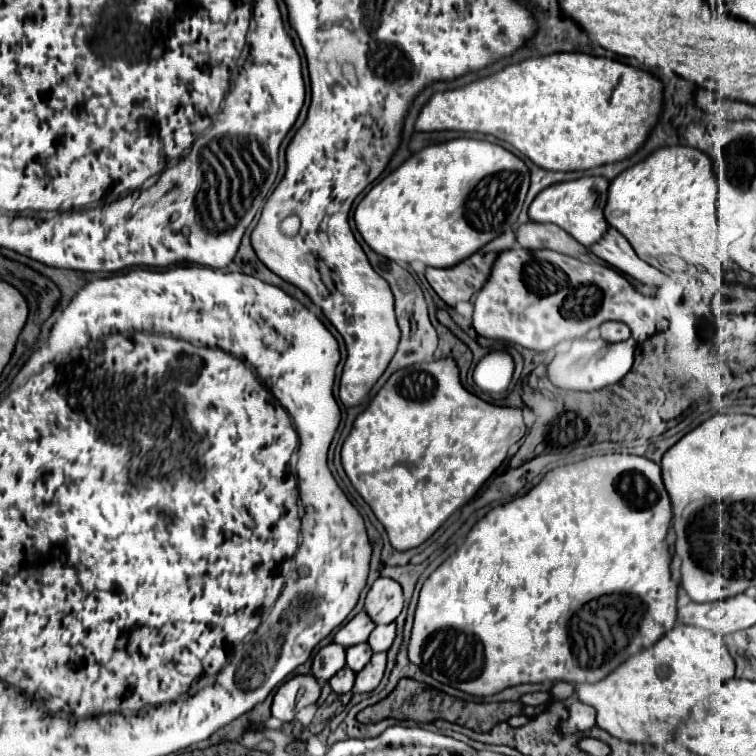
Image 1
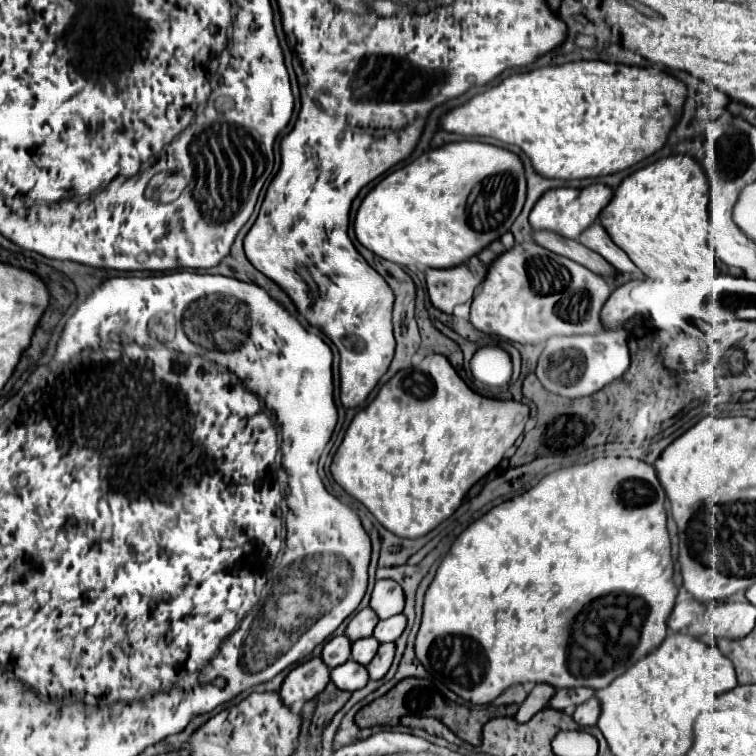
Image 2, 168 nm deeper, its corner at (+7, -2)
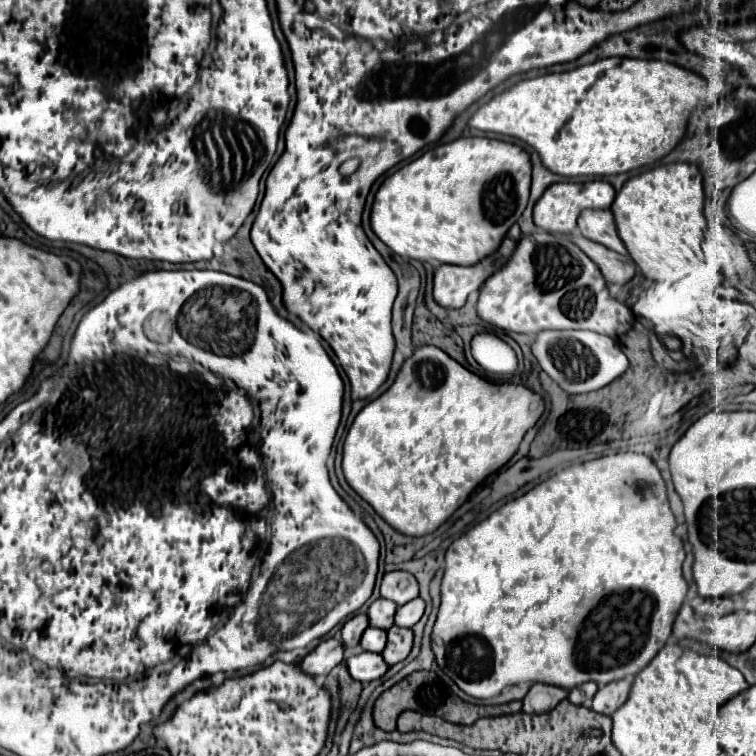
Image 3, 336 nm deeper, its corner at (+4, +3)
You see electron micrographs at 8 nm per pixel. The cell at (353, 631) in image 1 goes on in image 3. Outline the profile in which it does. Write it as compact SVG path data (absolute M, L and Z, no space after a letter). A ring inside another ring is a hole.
M378 598L370 608L368 608L368 618L370 618L370 626L388 630L394 626L394 614L398 610L398 604L386 598Z

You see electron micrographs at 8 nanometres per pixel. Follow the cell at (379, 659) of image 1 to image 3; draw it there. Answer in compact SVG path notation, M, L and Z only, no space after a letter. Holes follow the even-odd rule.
M392 626L388 630L388 644L386 644L382 656L392 666L396 662L406 660L406 656L412 650L412 644L414 644L414 632L412 632L412 628Z

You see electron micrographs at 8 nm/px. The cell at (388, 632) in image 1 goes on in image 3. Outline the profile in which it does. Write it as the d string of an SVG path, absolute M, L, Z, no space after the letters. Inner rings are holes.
M414 598L408 604L400 606L396 612L396 626L404 626L404 628L412 628L424 614L424 600L422 598Z

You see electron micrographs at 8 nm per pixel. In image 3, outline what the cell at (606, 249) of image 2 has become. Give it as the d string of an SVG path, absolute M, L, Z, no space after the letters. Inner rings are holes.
M584 210L578 218L578 226L584 238L598 242L618 254L628 254L618 236L612 210Z

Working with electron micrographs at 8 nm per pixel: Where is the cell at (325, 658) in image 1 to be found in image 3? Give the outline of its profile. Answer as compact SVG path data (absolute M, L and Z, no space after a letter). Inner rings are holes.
M356 614L354 618L350 618L342 628L344 646L356 646L366 628L368 628L368 616L366 614Z

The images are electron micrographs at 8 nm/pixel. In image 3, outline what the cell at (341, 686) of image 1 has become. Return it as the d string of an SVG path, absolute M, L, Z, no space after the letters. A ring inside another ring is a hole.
M362 652L358 656L352 656L346 660L348 662L348 670L352 674L352 678L360 680L360 682L372 682L378 680L386 674L386 670L390 668L382 654L372 654L372 652Z

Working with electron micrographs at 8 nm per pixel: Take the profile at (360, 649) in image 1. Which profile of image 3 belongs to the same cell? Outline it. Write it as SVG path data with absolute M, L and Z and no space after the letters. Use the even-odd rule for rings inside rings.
M366 628L364 634L362 634L362 640L360 640L362 648L368 650L368 652L382 652L384 646L386 646L386 632L382 628Z

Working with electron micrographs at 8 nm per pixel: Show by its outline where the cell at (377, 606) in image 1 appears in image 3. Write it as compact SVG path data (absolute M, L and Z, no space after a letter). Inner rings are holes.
M404 570L388 572L388 574L384 574L380 592L382 592L382 598L394 600L396 604L402 606L408 600L418 596L418 582L410 572L404 572Z

